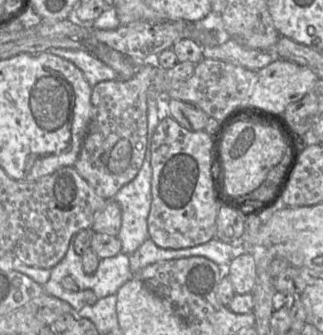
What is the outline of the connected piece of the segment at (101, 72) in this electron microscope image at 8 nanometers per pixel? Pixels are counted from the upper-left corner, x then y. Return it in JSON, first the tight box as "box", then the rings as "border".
{"box":[47,48,118,88],"border":[[[50,48],[47,52],[75,64],[92,88],[102,81],[118,80],[117,72],[92,51]]]}

